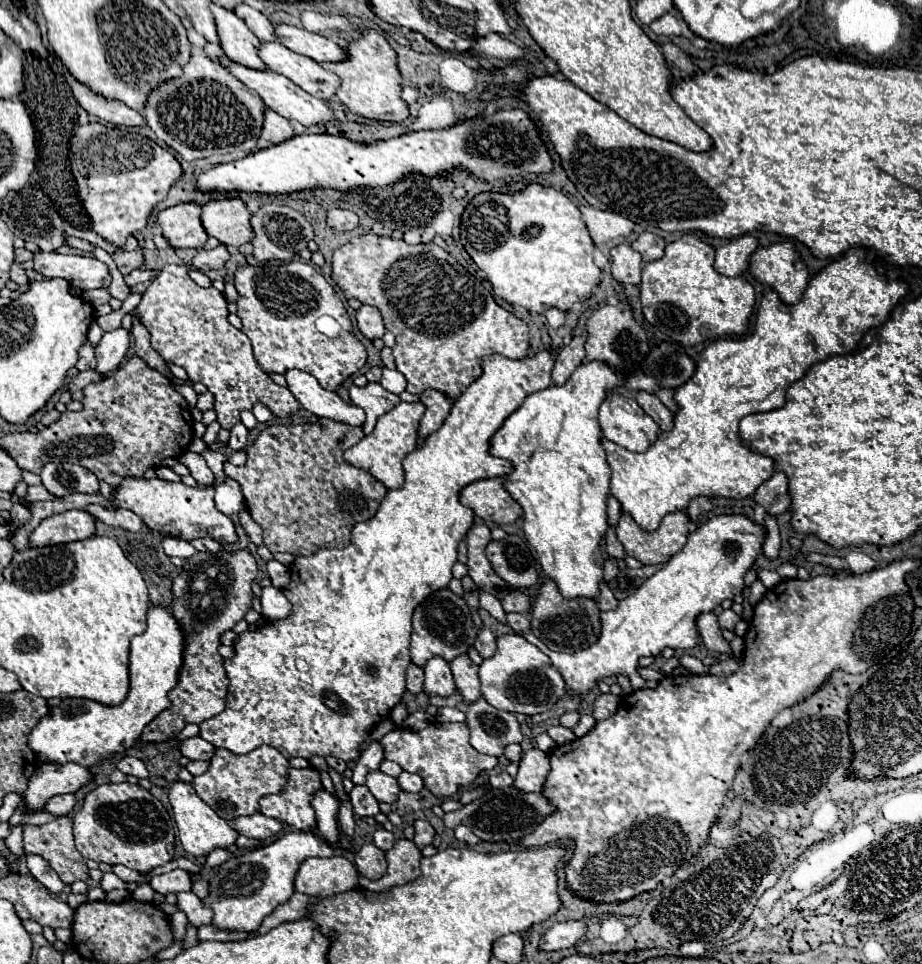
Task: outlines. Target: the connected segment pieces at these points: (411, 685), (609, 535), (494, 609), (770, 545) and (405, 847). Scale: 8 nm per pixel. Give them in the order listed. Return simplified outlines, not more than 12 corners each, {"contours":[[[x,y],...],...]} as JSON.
{"contours":[[[416,664],[406,670],[408,692],[422,692],[424,670]],[[616,528],[606,532],[606,554],[624,558],[624,548],[616,536]],[[481,591],[480,607],[506,624],[506,613],[496,596]],[[770,512],[764,514],[768,538],[762,546],[768,560],[780,554],[780,530]],[[400,838],[386,852],[382,878],[358,874],[362,890],[384,892],[420,876],[422,852]]]}

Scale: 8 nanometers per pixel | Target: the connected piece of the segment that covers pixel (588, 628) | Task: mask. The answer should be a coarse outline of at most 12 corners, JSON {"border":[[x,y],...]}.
{"border":[[544,580],[532,632],[550,650],[574,654],[600,636],[592,598],[566,600]]}

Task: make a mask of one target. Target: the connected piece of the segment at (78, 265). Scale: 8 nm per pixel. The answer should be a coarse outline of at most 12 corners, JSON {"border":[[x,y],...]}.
{"border":[[34,252],[34,270],[80,290],[108,288],[106,264],[86,256]]}

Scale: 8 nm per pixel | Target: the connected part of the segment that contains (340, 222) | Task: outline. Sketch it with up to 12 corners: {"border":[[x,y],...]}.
{"border":[[336,208],[328,212],[330,228],[346,232],[358,228],[356,212]]}

